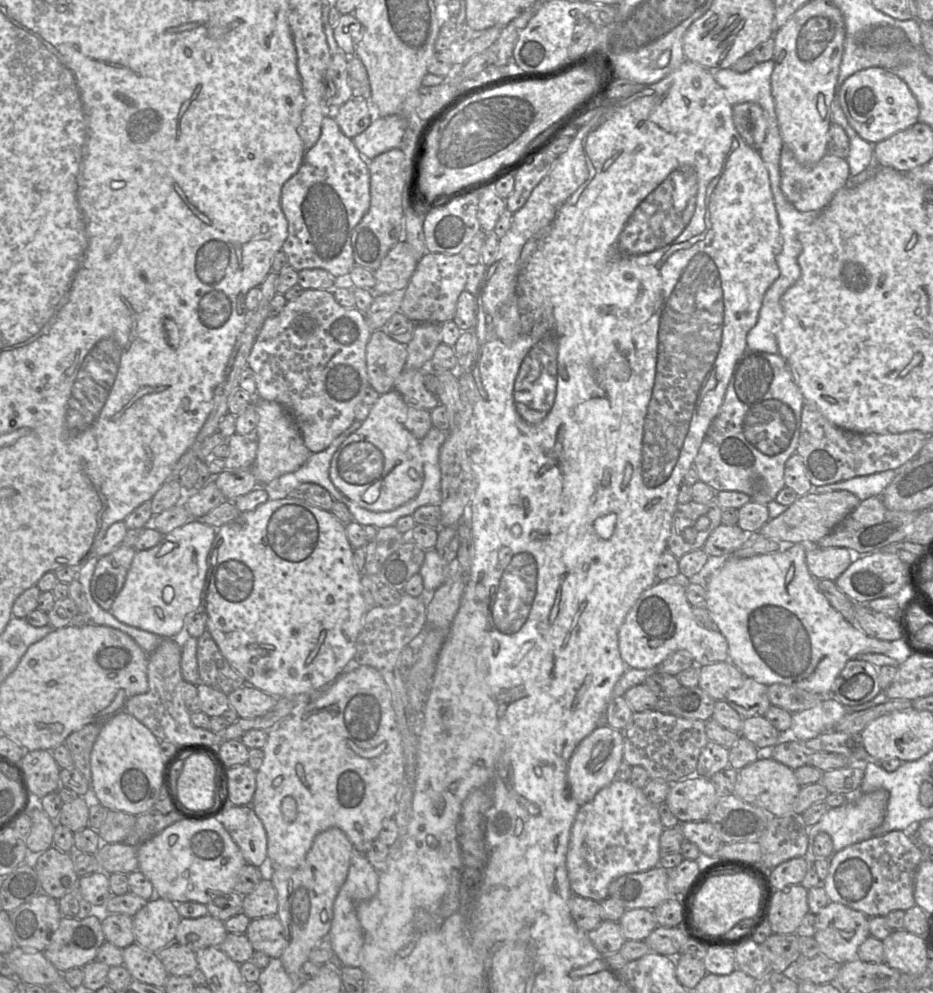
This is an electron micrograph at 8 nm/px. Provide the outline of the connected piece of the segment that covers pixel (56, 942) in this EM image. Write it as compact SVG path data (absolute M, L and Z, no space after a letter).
M98 917L62 918L43 953L59 972L64 972L72 968L82 968L94 961L98 949L105 942L101 920Z

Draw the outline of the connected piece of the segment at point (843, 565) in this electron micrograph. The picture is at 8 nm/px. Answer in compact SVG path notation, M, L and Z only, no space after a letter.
M809 545L806 551L806 563L815 579L836 579L851 565L848 548Z

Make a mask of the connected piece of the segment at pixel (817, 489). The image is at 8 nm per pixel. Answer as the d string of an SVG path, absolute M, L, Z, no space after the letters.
M889 469L864 476L840 481L824 486L813 486L809 493L827 493L838 490L847 490L856 495L861 501L872 497L881 496L885 488L892 482L896 475L895 469Z

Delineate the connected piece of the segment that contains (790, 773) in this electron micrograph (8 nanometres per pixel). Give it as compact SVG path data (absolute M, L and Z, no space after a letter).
M765 747L762 751L762 757L739 770L732 793L747 803L769 811L776 817L791 813L793 803L802 786L798 783L793 769L771 757L772 748Z

